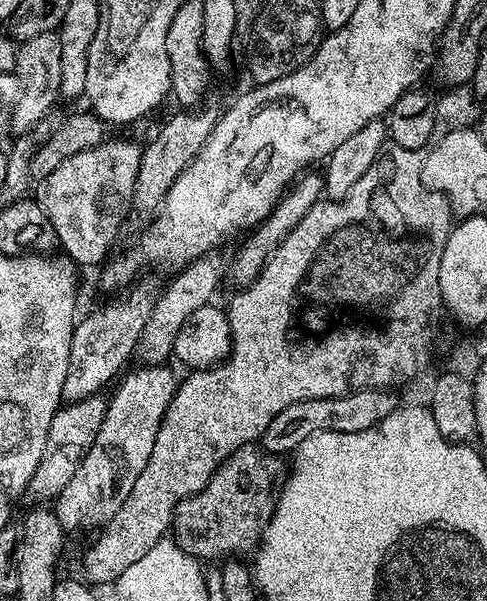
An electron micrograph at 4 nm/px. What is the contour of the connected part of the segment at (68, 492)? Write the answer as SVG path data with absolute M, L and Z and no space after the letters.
M143 364L138 368L142 369L131 368L117 382L118 390L114 398L109 398L104 423L100 423L100 431L96 431L92 447L88 447L80 467L76 467L76 475L72 475L68 487L64 487L53 502L54 514L60 519L63 530L105 525L116 511L120 511L120 503L128 499L128 491L132 491L136 479L140 479L140 471L148 467L158 429L179 382L174 381L173 371L166 369L170 367L165 364Z

